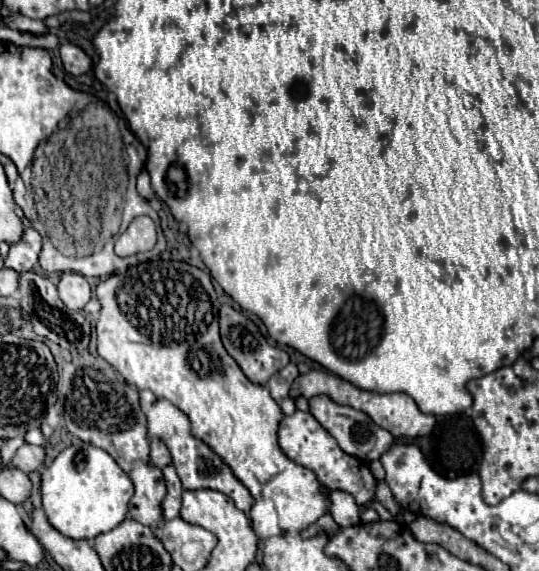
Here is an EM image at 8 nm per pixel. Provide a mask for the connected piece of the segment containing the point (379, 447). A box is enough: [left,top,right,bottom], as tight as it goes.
[309,395,395,461]

